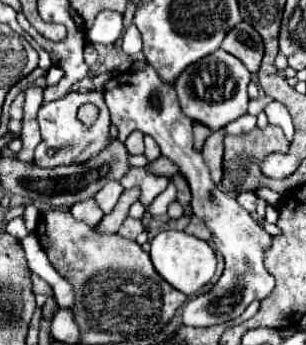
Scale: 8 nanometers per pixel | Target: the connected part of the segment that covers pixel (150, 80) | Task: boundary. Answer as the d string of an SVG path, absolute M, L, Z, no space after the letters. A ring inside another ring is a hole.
M144 63L140 71L116 73L104 87L104 99L110 109L112 125L118 129L118 141L124 143L132 131L142 131L158 143L164 157L172 159L180 167L180 173L188 179L192 189L192 211L208 225L216 249L224 255L226 267L222 277L208 293L186 303L182 323L190 327L222 325L240 317L252 301L266 299L274 289L274 277L264 267L264 253L270 249L272 237L238 205L234 197L212 183L202 155L192 145L192 123L182 115L174 87L164 83L154 67Z

